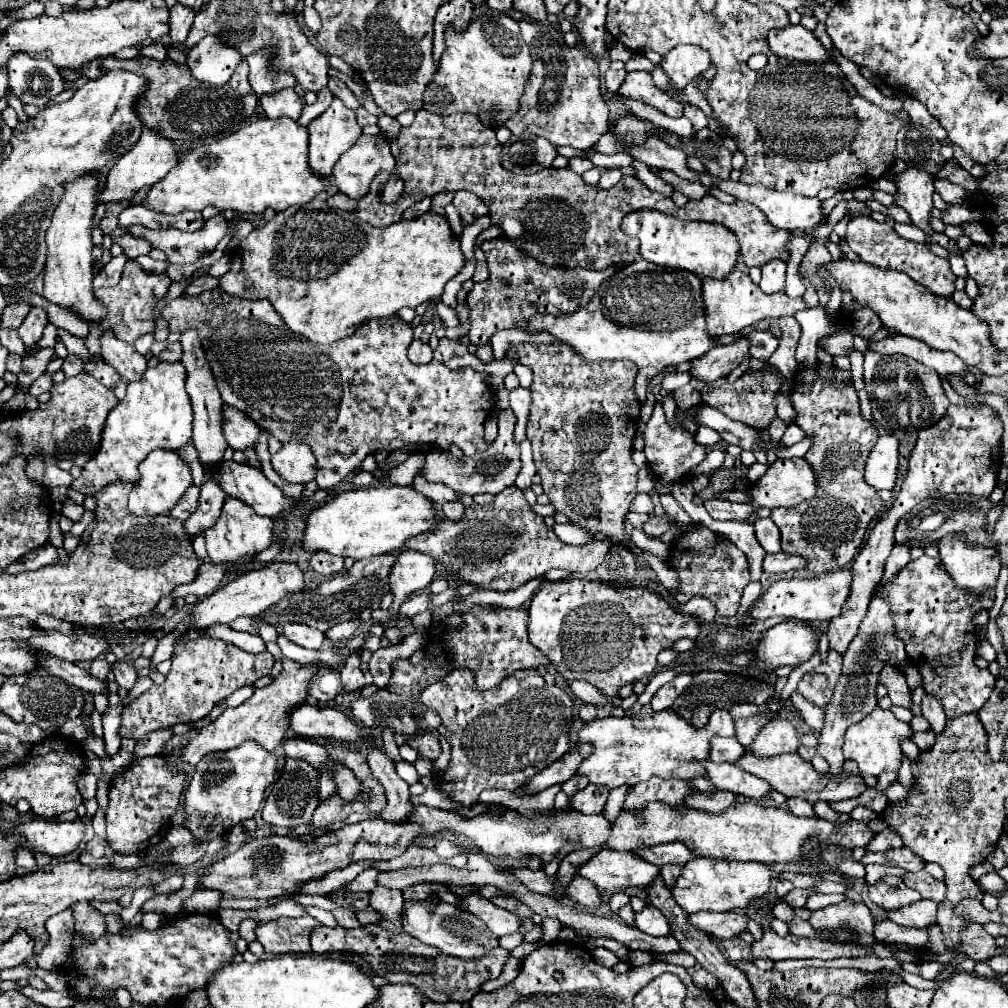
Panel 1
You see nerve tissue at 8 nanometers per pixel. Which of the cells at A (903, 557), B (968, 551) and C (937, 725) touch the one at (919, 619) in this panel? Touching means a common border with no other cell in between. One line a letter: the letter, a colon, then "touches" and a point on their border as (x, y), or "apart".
A: touches (895, 574)
B: touches (960, 586)
C: touches (939, 704)

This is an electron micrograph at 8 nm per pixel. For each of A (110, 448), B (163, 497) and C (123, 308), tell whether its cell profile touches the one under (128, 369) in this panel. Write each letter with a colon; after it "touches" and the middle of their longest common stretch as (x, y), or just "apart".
A: touches (140, 378)
B: apart
C: touches (115, 337)

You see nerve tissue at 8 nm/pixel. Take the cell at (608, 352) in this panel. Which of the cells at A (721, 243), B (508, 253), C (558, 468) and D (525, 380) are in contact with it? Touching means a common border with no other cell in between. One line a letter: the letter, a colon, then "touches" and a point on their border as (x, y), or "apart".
A: touches (671, 266)
B: touches (577, 309)
C: touches (607, 360)
D: apart

